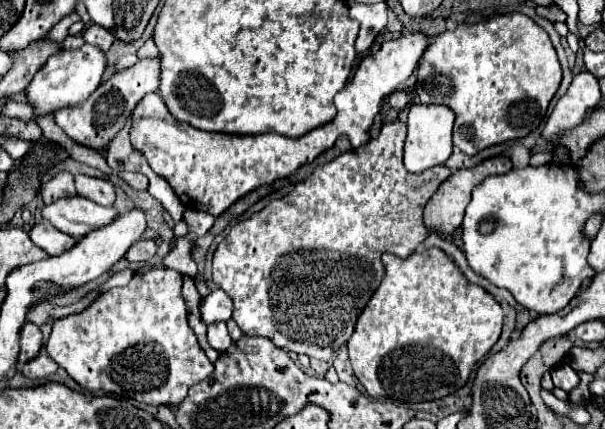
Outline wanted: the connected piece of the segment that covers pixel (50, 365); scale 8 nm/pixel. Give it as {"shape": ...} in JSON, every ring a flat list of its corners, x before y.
{"shape":[[39,355,23,365,23,375,31,377,31,379,43,379,43,377,55,373,57,367,59,365,49,355]]}

